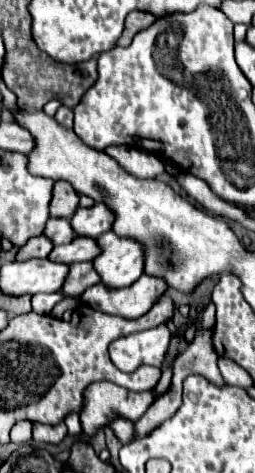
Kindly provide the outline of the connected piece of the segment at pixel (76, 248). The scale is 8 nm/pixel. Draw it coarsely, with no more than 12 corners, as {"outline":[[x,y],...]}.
{"outline":[[76,236],[56,246],[50,260],[74,264],[94,260],[100,248],[94,238]]}

